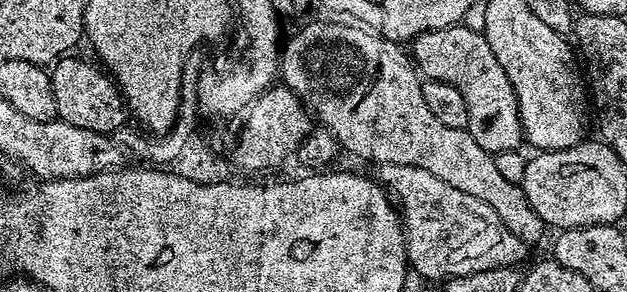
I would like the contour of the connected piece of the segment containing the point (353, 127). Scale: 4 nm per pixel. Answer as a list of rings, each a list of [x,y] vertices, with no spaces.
[[[314,19],[311,23],[303,25],[299,31],[294,32],[290,41],[285,42],[282,58],[280,61],[280,79],[288,90],[301,101],[306,110],[321,126],[324,126],[334,134],[338,139],[339,148],[343,152],[351,151],[354,155],[359,155],[362,159],[371,159],[374,165],[383,163],[399,163],[400,165],[412,165],[416,169],[428,169],[428,173],[432,173],[432,177],[440,177],[440,181],[448,181],[448,185],[452,185],[452,189],[460,189],[460,193],[469,193],[471,197],[476,197],[476,201],[484,201],[484,205],[488,205],[488,209],[492,209],[492,213],[496,213],[496,217],[500,217],[500,221],[504,225],[508,225],[508,229],[512,233],[516,233],[516,237],[520,237],[520,241],[527,245],[538,243],[542,239],[542,231],[544,225],[540,221],[540,217],[536,217],[536,213],[532,209],[532,205],[528,205],[528,201],[524,197],[521,186],[512,181],[507,181],[505,177],[500,177],[500,172],[496,170],[496,161],[490,152],[480,149],[480,145],[476,145],[476,141],[472,141],[469,131],[461,131],[460,129],[448,129],[448,125],[440,125],[440,121],[436,121],[436,117],[432,117],[428,105],[424,105],[424,93],[422,92],[423,80],[420,78],[419,72],[416,70],[415,64],[412,62],[411,56],[401,51],[399,44],[393,39],[386,39],[376,31],[370,30],[369,27],[355,25],[350,21],[342,21],[346,23],[325,23],[322,19]]]

